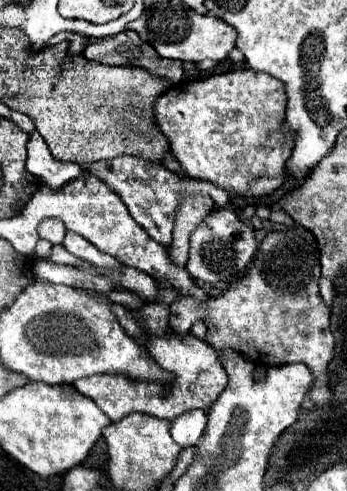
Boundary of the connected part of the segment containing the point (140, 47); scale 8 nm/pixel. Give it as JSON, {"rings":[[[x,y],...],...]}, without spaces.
{"rings":[[[123,31],[115,37],[91,41],[83,55],[91,61],[105,65],[125,65],[125,67],[143,67],[153,75],[161,75],[171,83],[179,83],[183,77],[183,63],[173,59],[163,59],[157,51],[145,43],[135,31]]]}

